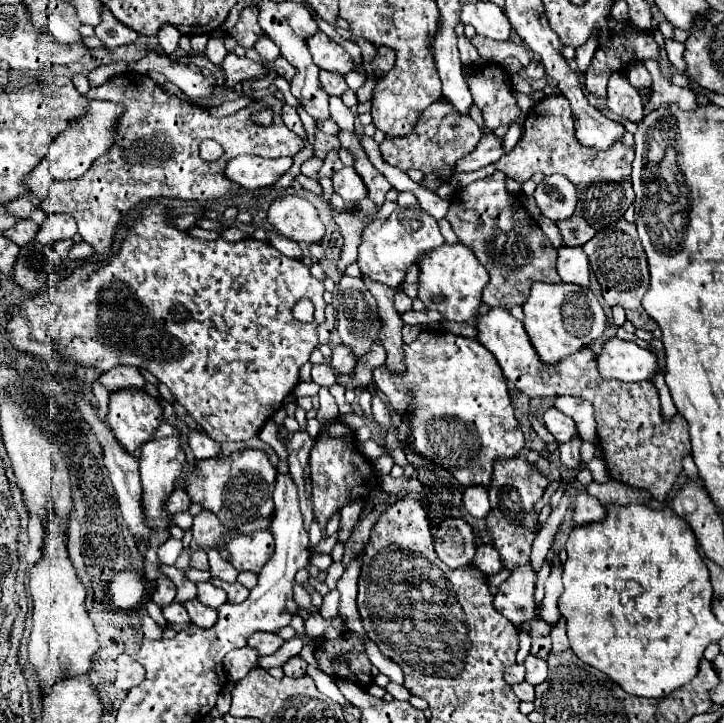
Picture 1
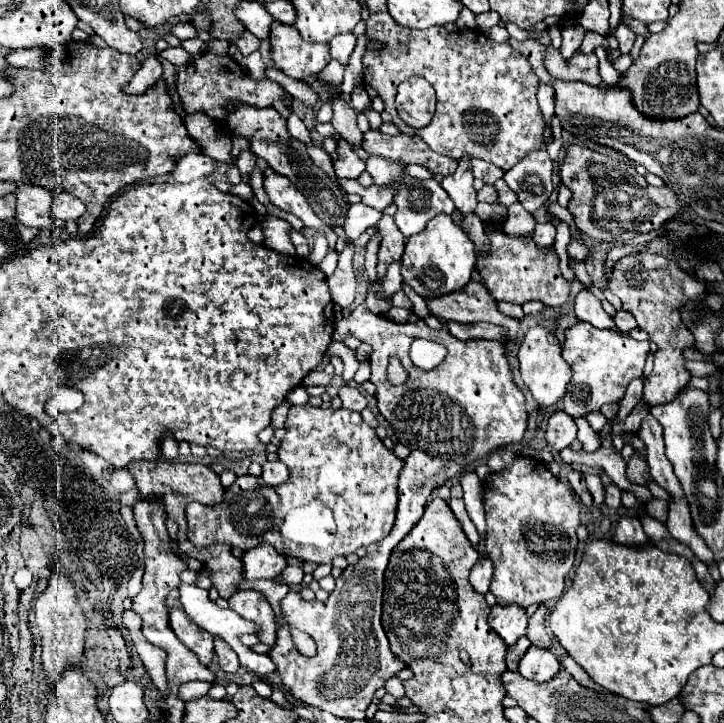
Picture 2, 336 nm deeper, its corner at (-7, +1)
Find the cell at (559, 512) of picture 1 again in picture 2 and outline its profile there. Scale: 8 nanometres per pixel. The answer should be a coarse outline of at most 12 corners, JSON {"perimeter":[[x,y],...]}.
{"perimeter":[[530,646],[518,666],[524,678],[546,682],[560,670],[550,650]]}

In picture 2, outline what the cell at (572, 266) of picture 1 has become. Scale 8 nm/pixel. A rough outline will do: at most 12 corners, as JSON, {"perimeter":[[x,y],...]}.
{"perimeter":[[586,288],[576,296],[578,320],[596,328],[616,328],[600,300]]}

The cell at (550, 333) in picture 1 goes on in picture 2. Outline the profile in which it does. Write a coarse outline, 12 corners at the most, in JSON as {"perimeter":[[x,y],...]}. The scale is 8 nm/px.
{"perimeter":[[546,326],[520,344],[520,376],[540,406],[564,396],[570,366]]}

